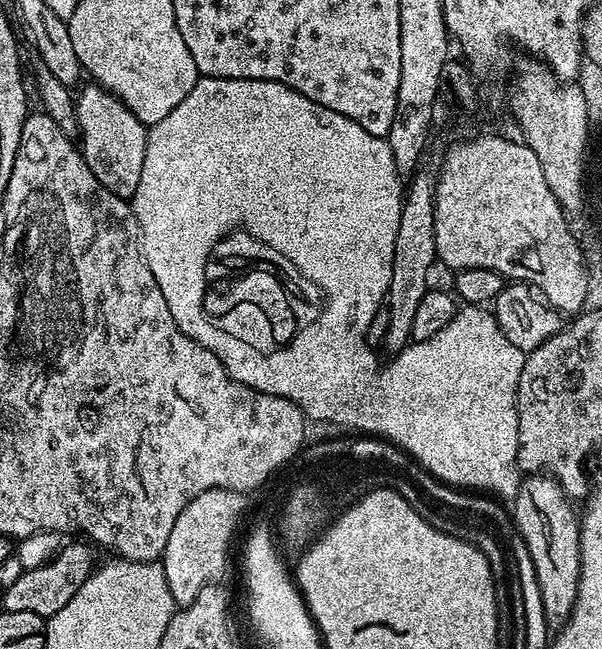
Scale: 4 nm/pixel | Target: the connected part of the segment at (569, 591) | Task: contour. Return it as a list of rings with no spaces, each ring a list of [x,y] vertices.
[[[528,474],[521,479],[512,504],[512,516],[516,519],[515,531],[526,542],[530,558],[534,562],[534,575],[538,578],[538,590],[542,590],[542,610],[546,614],[549,629],[559,630],[568,623],[574,610],[580,577],[580,522],[573,501],[564,493],[564,485],[547,474]]]

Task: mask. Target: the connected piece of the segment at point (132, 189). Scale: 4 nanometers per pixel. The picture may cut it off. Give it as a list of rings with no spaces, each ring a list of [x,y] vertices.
[[[95,82],[79,93],[75,93],[76,126],[78,129],[78,147],[84,154],[86,166],[90,166],[90,174],[110,190],[118,198],[131,201],[138,190],[138,178],[142,178],[142,162],[146,159],[146,142],[148,128],[121,102],[117,96],[107,92]]]

